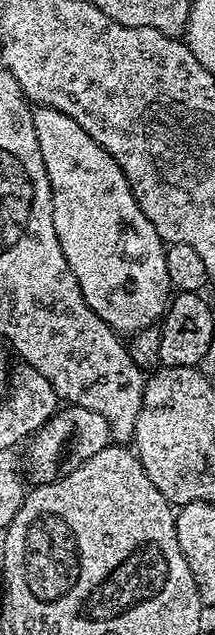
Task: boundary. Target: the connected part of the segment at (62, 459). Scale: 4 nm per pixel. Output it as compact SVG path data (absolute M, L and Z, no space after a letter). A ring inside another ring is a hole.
M64 404L30 438L29 446L31 445L31 450L27 453L27 461L31 464L30 484L37 486L53 483L64 473L77 471L77 467L81 467L81 463L85 463L85 459L93 459L93 455L97 455L97 451L101 451L110 444L112 444L111 432L105 423L105 419L101 415L97 415L97 411L89 411L89 407L81 407L80 405Z

